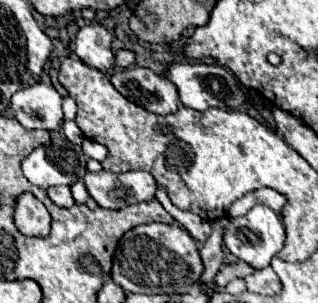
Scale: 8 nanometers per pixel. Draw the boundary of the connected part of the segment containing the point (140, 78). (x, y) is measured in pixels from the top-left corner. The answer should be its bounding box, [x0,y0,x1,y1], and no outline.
[111,68,179,114]

